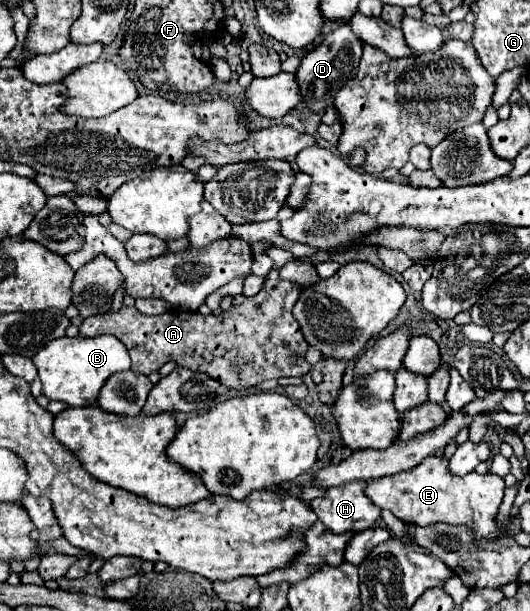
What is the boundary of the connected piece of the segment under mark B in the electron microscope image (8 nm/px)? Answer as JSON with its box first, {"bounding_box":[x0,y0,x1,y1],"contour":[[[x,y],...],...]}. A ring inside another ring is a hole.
{"bounding_box":[33,335,131,407],"contour":[[[97,335],[97,337],[59,337],[43,347],[33,363],[39,371],[43,383],[43,395],[55,401],[63,401],[71,407],[95,405],[103,383],[115,371],[127,371],[131,367],[127,347],[115,339],[115,335]]]}

